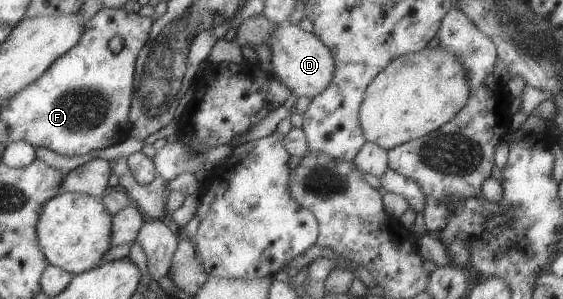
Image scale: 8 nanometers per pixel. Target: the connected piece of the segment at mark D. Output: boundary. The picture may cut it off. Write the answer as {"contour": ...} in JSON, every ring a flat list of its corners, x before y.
{"contour":[[284,22,276,25,275,31,265,39,269,51,271,51,271,71,296,97,315,97,325,91,325,87,331,83,335,71,335,61,331,51,313,32,304,32,297,24]]}

